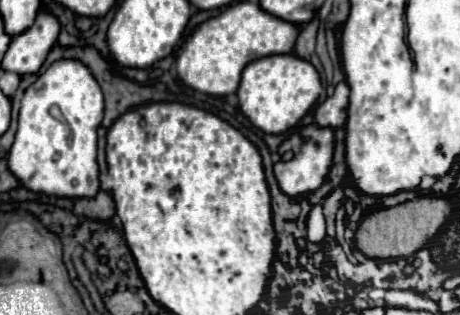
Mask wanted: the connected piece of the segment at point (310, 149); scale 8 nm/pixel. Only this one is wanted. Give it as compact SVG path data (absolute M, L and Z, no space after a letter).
M308 125L302 131L290 135L278 149L280 161L274 165L274 175L278 179L280 189L290 195L302 195L308 191L316 191L322 183L324 177L330 171L332 165L332 153L334 153L334 131L330 127L318 127L318 125Z

